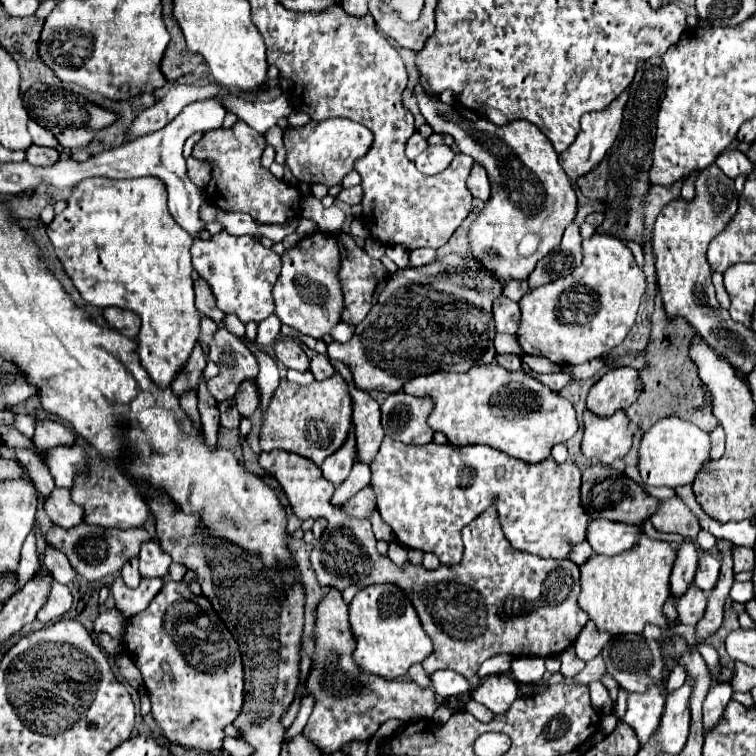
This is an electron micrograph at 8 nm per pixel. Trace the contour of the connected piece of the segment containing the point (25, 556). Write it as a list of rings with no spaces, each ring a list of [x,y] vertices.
[[[32,528],[24,546],[22,546],[22,558],[20,558],[20,566],[16,570],[16,580],[18,580],[18,586],[22,588],[34,574],[36,570],[40,568],[40,562],[38,562],[38,556],[36,556],[36,530]]]

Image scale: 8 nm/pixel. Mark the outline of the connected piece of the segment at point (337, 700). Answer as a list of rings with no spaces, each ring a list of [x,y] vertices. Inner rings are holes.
[[[330,588],[328,596],[316,610],[316,656],[308,676],[308,694],[316,698],[316,706],[302,732],[322,752],[338,752],[352,740],[370,740],[380,724],[390,718],[398,718],[402,722],[432,718],[438,706],[436,692],[432,688],[420,688],[414,682],[386,680],[362,672],[352,660],[352,638],[348,606],[342,600],[342,592]]]

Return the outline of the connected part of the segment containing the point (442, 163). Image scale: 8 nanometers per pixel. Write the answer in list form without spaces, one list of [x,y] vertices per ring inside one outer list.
[[[428,146],[416,160],[416,168],[422,174],[438,174],[442,172],[454,158],[454,150],[450,146]]]

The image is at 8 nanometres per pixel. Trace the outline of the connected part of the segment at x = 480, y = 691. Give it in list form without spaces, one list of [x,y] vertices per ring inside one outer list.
[[[492,674],[492,676],[488,676],[488,678],[472,692],[472,698],[474,698],[476,702],[488,706],[494,714],[502,714],[502,712],[506,712],[506,710],[512,706],[512,702],[518,698],[518,682],[516,682],[512,676],[508,676],[508,674]]]

